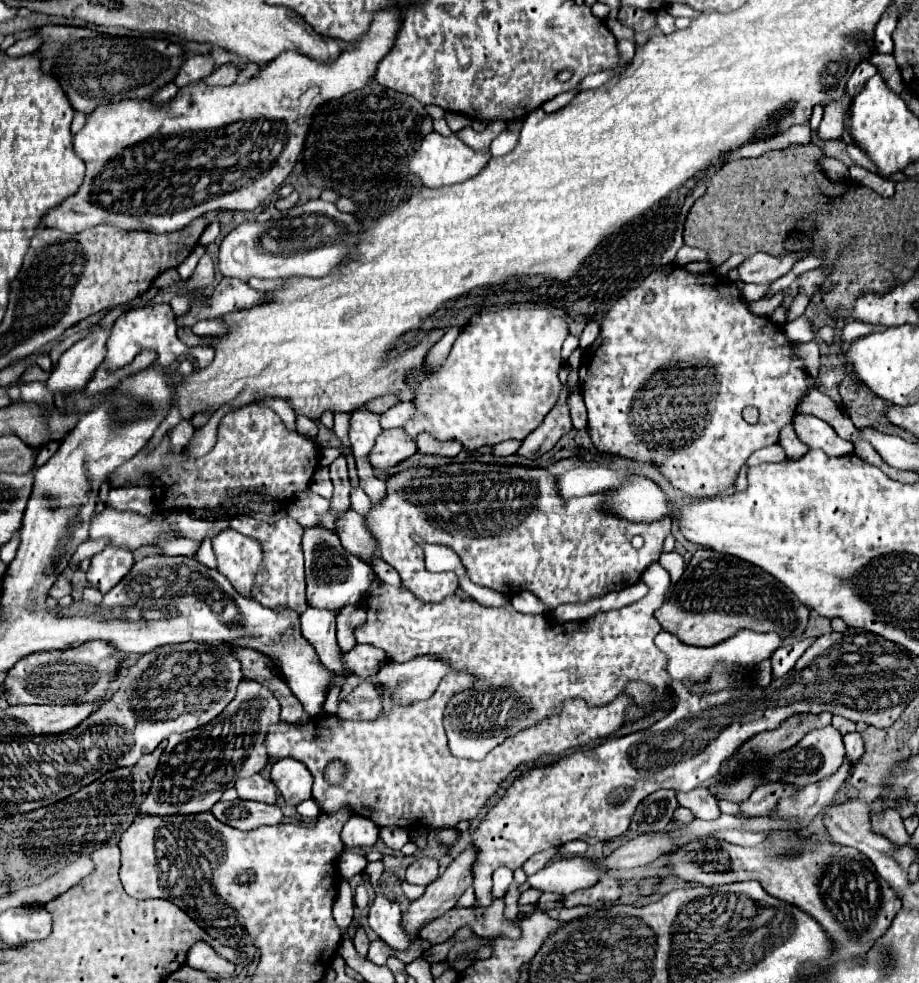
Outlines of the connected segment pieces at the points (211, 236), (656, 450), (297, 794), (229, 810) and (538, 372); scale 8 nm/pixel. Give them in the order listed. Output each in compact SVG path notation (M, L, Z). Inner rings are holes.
M215 220L204 230L199 239L199 243L204 246L207 246L215 241L219 233L220 233L220 223L218 222L218 220Z
M669 264L667 268L659 268L659 270L651 272L651 276L647 276L647 280L643 280L643 284L639 284L637 288L627 292L627 296L621 296L619 302L615 302L615 306L607 312L607 316L603 318L603 324L601 324L599 338L583 352L583 362L579 368L579 386L581 386L585 406L587 406L589 436L593 440L593 444L597 446L597 450L609 452L609 454L619 454L619 456L625 456L631 460L653 462L655 466L661 468L663 476L669 478L669 482L675 488L679 488L683 494L697 496L697 498L705 498L705 496L709 498L709 496L717 496L723 490L727 490L729 486L733 486L735 476L739 474L739 468L747 462L747 458L755 450L777 442L779 430L793 420L795 406L799 404L801 396L807 392L805 376L807 376L807 370L805 370L803 362L793 356L793 344L785 338L783 328L773 324L769 318L759 318L759 316L751 314L747 310L743 294L733 286L733 282L729 278L719 278L713 274L691 276L689 272L683 272L683 268L679 264ZM675 372L713 372L713 380L711 382L699 380L693 384L669 384L669 380ZM745 406L755 406L759 410L757 424L751 426L743 420L741 412Z
M281 758L273 762L271 780L289 806L297 806L311 798L311 772L295 758Z
M231 800L231 802L217 802L211 808L211 814L239 830L253 830L263 824L281 824L283 812L277 804L265 802L247 802L247 800Z
M530 302L501 312L473 316L455 340L443 368L419 378L421 382L417 382L415 398L419 414L405 424L407 434L415 438L419 432L427 430L439 440L461 440L467 450L477 450L485 444L497 444L509 438L523 440L543 422L563 388L557 378L559 368L563 366L559 352L568 334L563 310L549 304Z

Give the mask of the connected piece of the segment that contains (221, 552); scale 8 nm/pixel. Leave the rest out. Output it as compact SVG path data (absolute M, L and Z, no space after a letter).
M227 528L213 540L213 550L219 562L219 572L227 576L241 596L251 596L255 578L263 566L261 544L233 528Z

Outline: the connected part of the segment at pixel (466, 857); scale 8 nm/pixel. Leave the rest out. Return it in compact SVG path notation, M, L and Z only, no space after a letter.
M469 844L457 858L453 858L453 862L447 866L447 870L445 870L435 882L431 882L431 884L427 886L425 894L423 894L419 900L411 902L411 908L407 910L407 920L401 920L403 928L405 928L409 934L415 934L415 936L417 936L419 928L423 928L425 924L429 924L429 922L433 922L435 918L443 916L447 910L455 908L459 896L473 884L473 864L475 864L475 860L477 860L477 854L479 854L479 850L477 850L473 844Z

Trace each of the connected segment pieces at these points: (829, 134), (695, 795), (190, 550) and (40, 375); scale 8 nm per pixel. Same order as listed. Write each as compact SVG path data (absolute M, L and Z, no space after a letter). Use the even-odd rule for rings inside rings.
M845 92L841 100L831 100L825 106L825 116L821 120L817 136L821 140L839 140L845 130L845 116L851 104L851 96Z
M699 786L687 794L679 792L677 802L685 808L691 808L695 812L695 816L703 818L703 820L717 820L721 816L721 810L717 806L717 798L713 798L707 792L707 786Z
M161 536L155 546L159 546L163 554L185 554L185 556L193 554L195 556L195 552L199 550L199 542L193 542L189 538L169 538L169 536L165 538Z
M31 366L31 368L27 368L27 370L25 370L23 380L25 380L25 382L33 382L33 380L45 382L45 380L47 380L47 376L49 376L49 372L43 372L39 366Z

